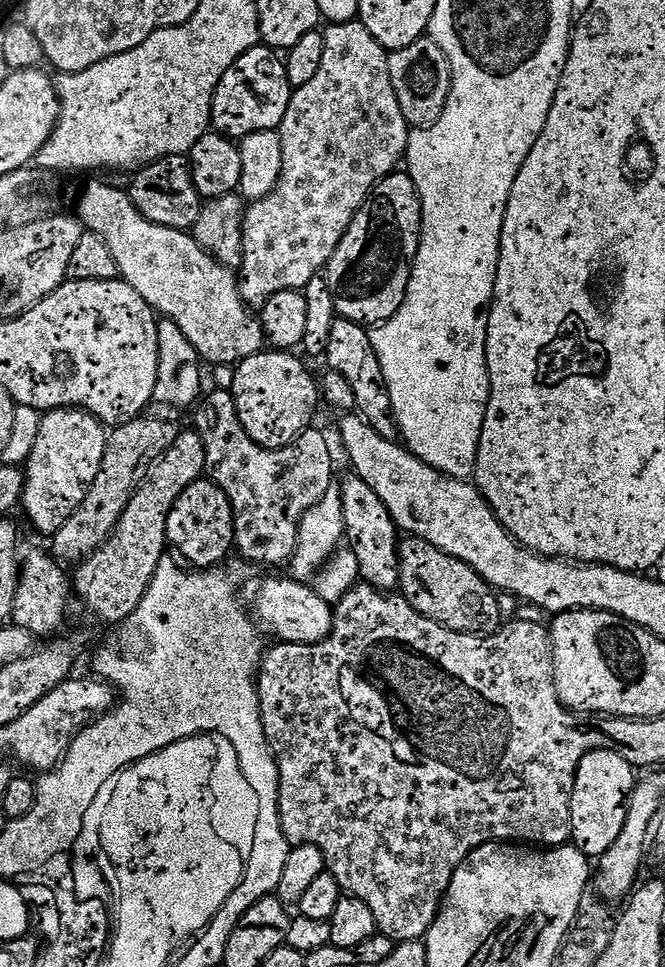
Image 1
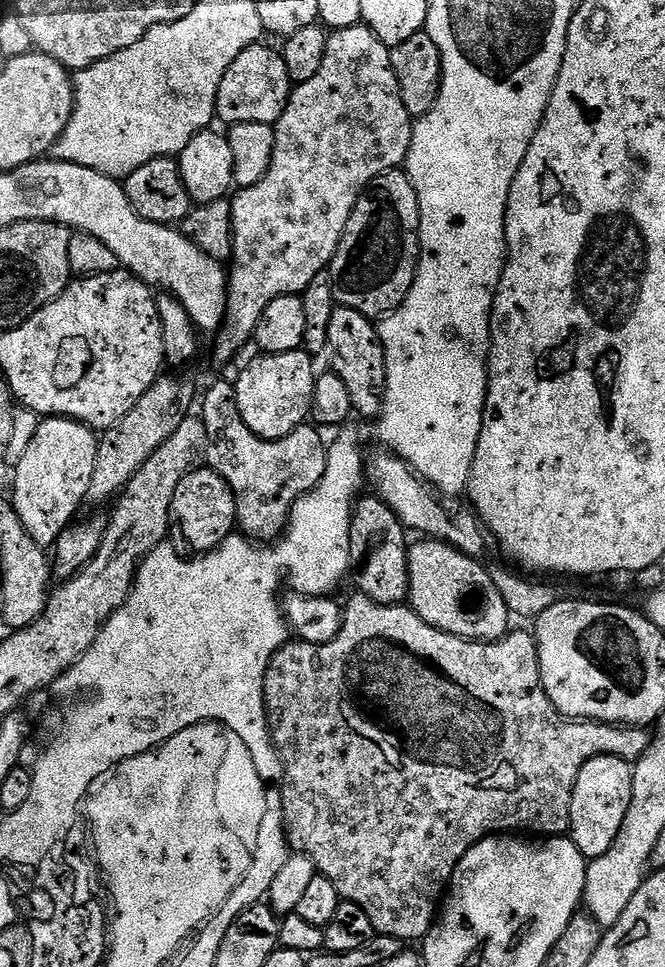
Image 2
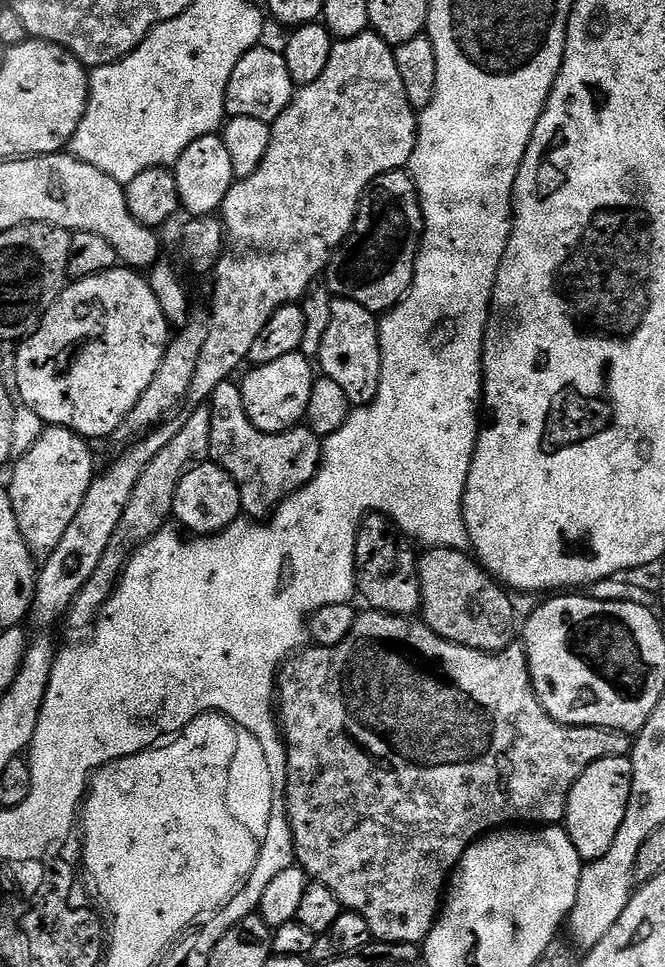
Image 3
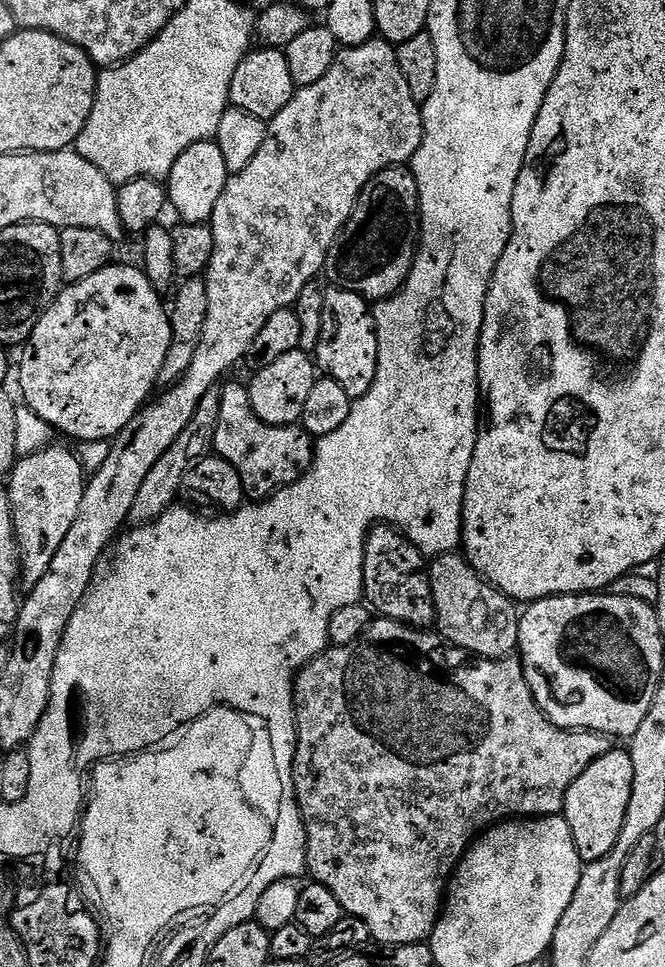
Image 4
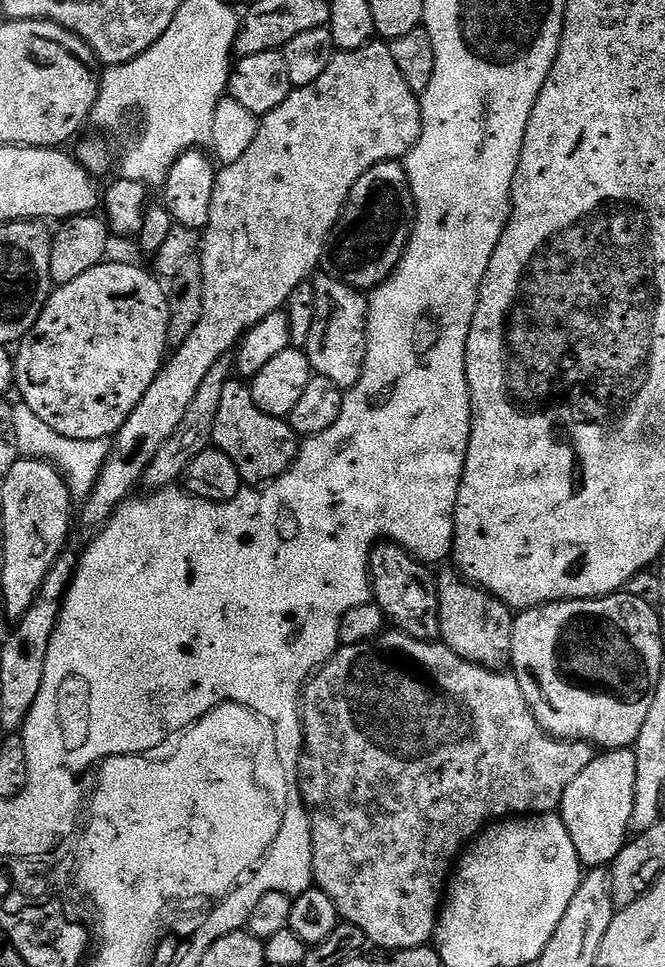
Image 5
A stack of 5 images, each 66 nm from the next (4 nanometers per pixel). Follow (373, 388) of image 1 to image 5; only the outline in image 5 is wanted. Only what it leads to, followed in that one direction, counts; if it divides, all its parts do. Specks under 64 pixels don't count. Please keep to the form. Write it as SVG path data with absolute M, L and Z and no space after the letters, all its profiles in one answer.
M320 274L311 281L314 286L314 330L308 339L308 361L313 373L330 378L334 386L349 389L362 378L368 353L368 296L334 276Z

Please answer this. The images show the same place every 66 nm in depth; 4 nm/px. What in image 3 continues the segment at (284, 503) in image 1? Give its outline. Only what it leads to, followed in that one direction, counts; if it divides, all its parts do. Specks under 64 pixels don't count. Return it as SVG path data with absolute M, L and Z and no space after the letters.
M235 379L222 382L218 390L214 390L212 399L207 401L210 410L210 450L211 463L222 466L230 478L238 486L240 506L245 517L257 522L263 522L275 512L276 508L289 496L306 486L316 476L320 469L320 453L322 451L321 437L316 436L306 426L288 428L285 432L263 432L250 422L246 414L246 406L242 398L240 384Z

